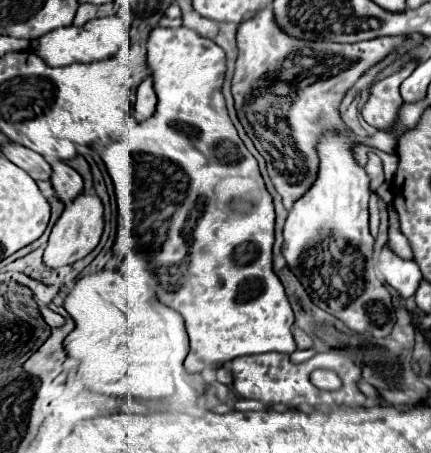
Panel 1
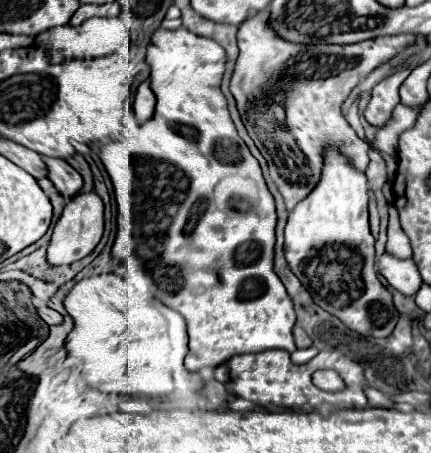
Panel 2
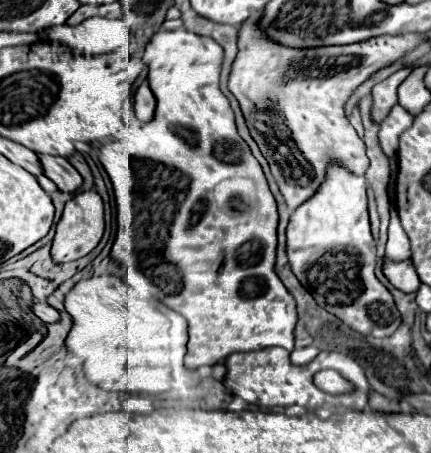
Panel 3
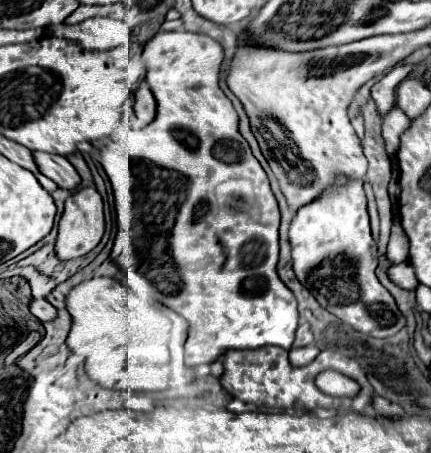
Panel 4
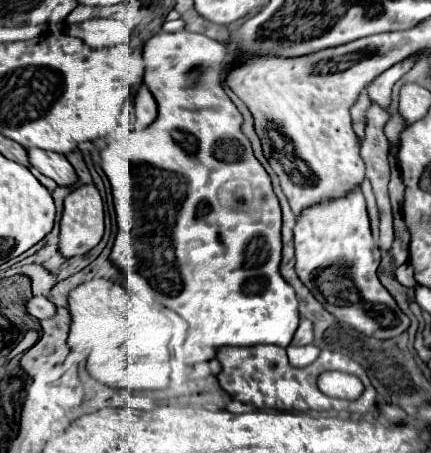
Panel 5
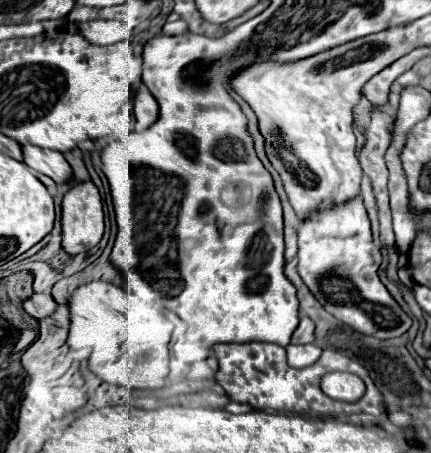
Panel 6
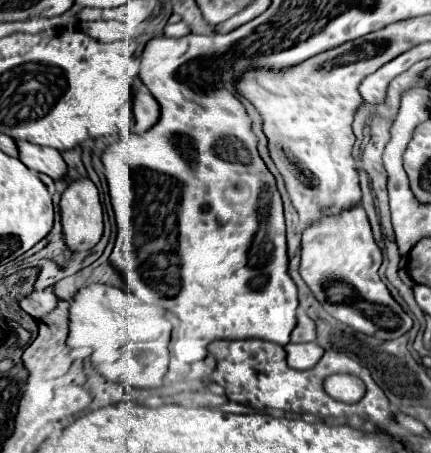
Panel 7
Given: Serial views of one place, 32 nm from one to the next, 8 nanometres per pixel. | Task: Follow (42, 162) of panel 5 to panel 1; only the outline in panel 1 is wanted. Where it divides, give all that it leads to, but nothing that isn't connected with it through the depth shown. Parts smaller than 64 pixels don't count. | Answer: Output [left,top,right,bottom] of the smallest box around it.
[50,160,82,202]

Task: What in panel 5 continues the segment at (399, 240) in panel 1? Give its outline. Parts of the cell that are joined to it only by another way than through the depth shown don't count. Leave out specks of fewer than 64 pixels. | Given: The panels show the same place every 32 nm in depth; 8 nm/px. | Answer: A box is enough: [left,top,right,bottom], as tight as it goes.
[390,240,409,266]

